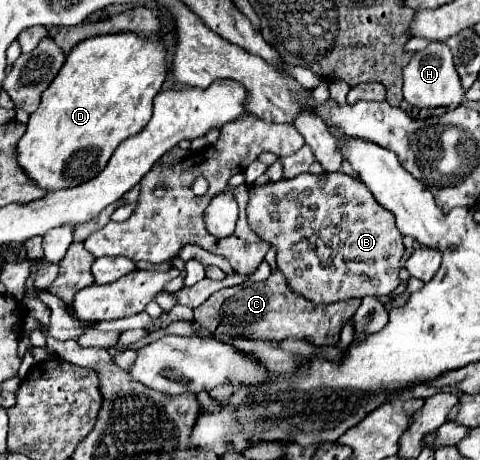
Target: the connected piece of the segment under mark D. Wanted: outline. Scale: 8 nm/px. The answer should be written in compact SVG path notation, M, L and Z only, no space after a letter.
M106 34L88 38L72 48L52 84L42 92L40 106L30 114L26 134L16 144L16 162L42 190L62 190L92 180L104 170L112 152L128 136L140 132L152 116L152 100L166 80L166 52L156 40L144 40L136 34Z

